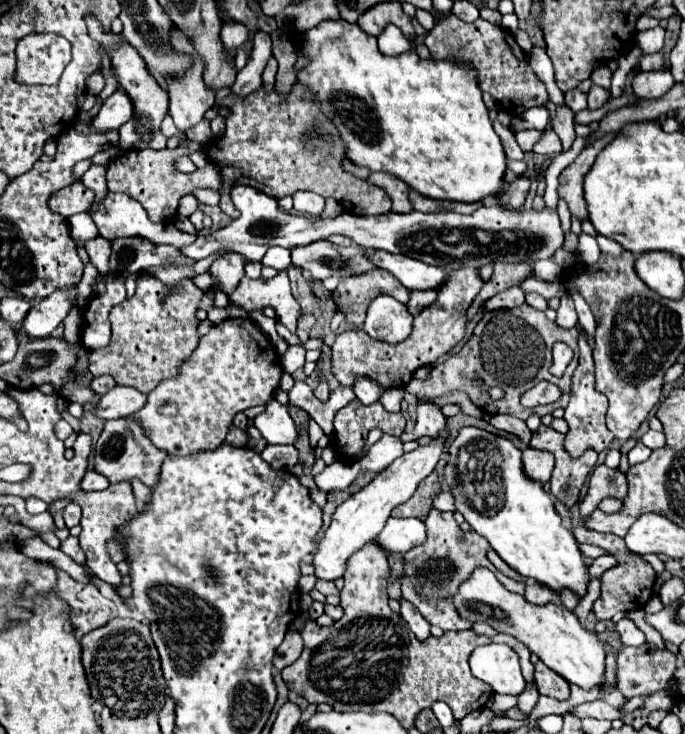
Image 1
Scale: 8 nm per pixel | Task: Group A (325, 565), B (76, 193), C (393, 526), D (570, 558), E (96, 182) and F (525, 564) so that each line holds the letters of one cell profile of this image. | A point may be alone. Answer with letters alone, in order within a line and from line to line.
A
B
C
D F
E

